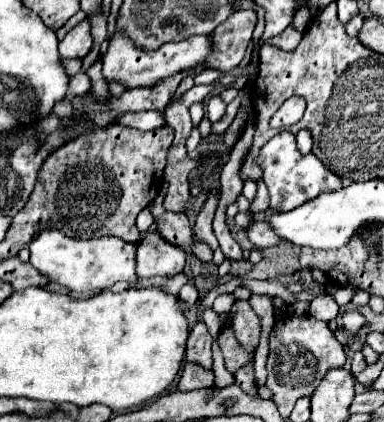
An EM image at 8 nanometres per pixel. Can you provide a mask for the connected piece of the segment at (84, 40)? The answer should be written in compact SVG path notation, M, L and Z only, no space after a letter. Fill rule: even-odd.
M81 21L79 25L75 25L65 39L59 43L59 53L65 57L73 57L73 59L83 59L93 47L93 39L89 35L89 21Z

